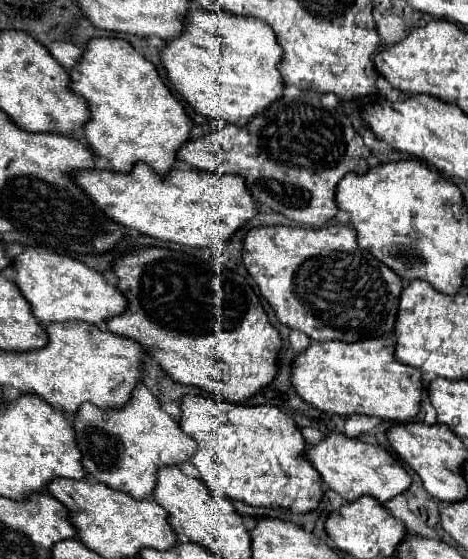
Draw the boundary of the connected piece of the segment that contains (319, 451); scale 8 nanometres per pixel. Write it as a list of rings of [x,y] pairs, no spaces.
[[[332,433],[322,443],[310,447],[306,451],[306,459],[318,469],[322,475],[322,481],[340,493],[346,501],[356,501],[364,495],[380,499],[380,503],[390,501],[392,497],[408,491],[412,477],[404,469],[404,465],[384,447],[370,445],[360,439],[352,439],[344,433]]]

